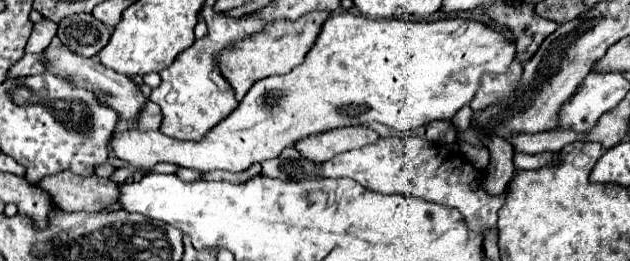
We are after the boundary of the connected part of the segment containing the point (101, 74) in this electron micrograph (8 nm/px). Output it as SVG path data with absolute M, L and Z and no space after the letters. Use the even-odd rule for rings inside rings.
M57 36L51 40L51 44L47 46L47 62L49 62L49 72L53 72L55 76L65 76L65 78L71 78L77 86L85 86L85 88L95 88L95 92L101 92L105 94L105 104L113 104L113 108L117 108L119 112L119 120L127 122L127 120L137 120L143 104L145 104L145 98L143 96L127 96L125 88L123 88L123 76L117 76L115 72L107 70L97 56L93 58L85 58L85 56L77 56L75 52L71 52L69 48L65 48Z

